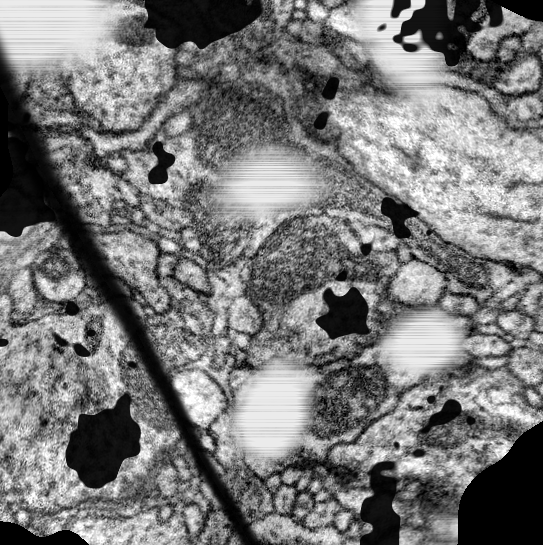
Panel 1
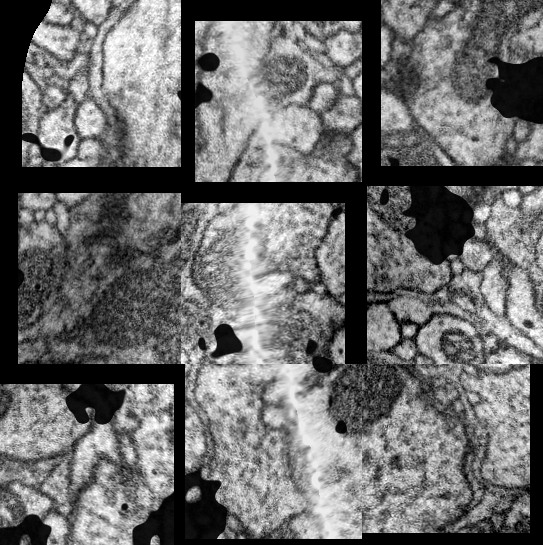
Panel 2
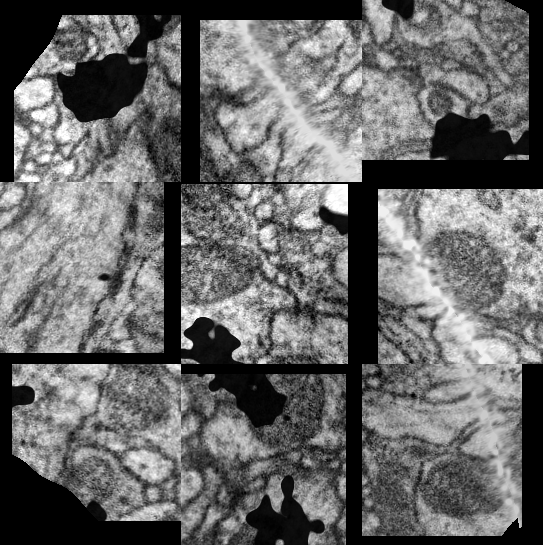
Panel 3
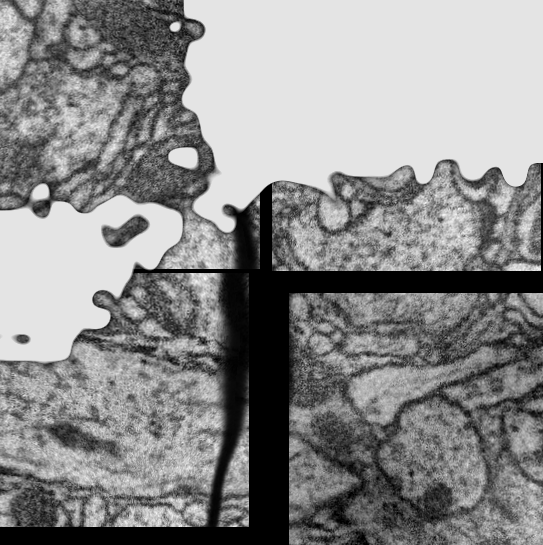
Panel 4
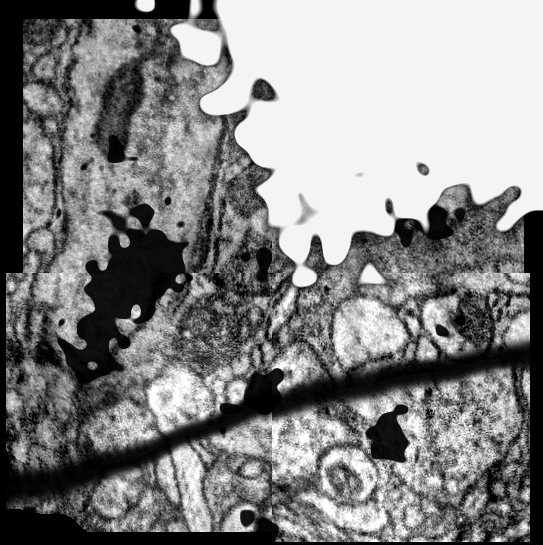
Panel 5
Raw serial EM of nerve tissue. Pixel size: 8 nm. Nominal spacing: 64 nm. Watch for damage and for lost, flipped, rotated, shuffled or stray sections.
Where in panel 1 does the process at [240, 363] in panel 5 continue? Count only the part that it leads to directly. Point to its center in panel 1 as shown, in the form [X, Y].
[190, 241]

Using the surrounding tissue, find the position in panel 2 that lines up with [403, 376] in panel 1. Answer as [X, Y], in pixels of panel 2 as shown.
[397, 119]

